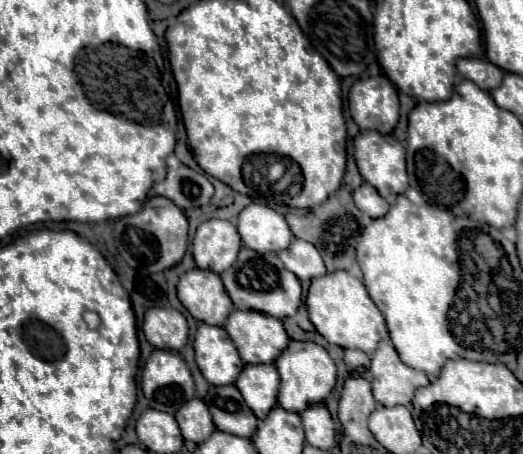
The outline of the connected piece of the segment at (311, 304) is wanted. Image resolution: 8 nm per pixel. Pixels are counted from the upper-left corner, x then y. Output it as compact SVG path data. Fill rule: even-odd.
M333 271L313 279L307 293L307 311L315 329L333 345L361 349L371 355L379 341L389 339L383 313L371 301L363 281L347 271Z

